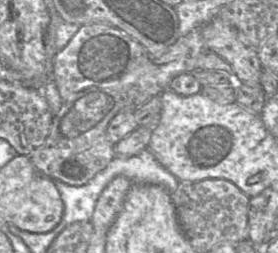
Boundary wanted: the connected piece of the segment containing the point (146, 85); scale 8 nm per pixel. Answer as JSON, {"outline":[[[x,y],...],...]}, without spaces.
{"outline":[[[102,23],[82,25],[68,44],[59,50],[54,59],[53,79],[60,94],[62,105],[52,118],[45,142],[28,157],[35,168],[52,180],[71,186],[81,186],[102,171],[115,156],[115,144],[107,135],[112,118],[121,110],[138,108],[150,98],[161,95],[169,83],[182,73],[197,70],[197,59],[206,50],[202,26],[178,38],[168,51],[151,59],[146,48],[120,29]]]}

